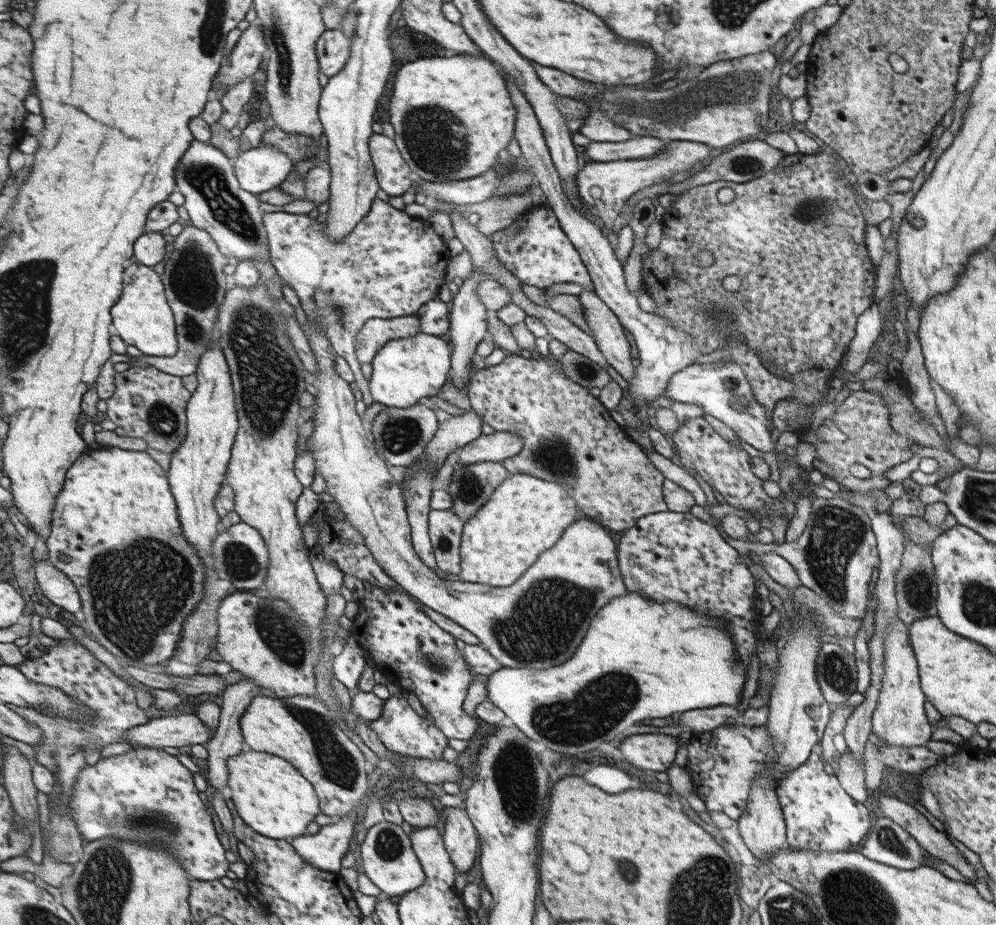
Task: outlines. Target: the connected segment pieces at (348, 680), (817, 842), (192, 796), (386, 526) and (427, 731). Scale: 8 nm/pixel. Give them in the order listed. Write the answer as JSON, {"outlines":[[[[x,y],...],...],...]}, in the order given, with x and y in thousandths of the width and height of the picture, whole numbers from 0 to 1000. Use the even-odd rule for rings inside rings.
{"outlines":[[[[354,686],[346,697],[343,707],[336,711],[337,733],[349,746],[357,750],[359,748],[359,735],[365,726],[367,714],[365,714],[365,703],[359,698],[359,690]]],[[[818,810],[807,826],[790,835],[779,849],[791,891],[791,909],[799,919],[853,920],[872,902],[874,878],[867,868],[857,865],[845,852],[838,837],[829,836],[827,828]]],[[[145,808],[87,828],[79,838],[70,874],[87,910],[118,904],[167,914],[196,949],[221,951],[231,945],[233,934],[207,868],[201,863],[195,835],[179,817]]],[[[308,343],[312,358],[312,373],[319,384],[320,391],[315,395],[319,415],[317,415],[317,448],[316,466],[311,472],[315,476],[315,484],[309,483],[308,489],[313,490],[318,497],[319,512],[325,515],[328,531],[336,538],[336,543],[347,556],[347,562],[359,570],[359,575],[366,582],[368,591],[377,601],[379,609],[405,636],[405,638],[425,651],[430,657],[463,676],[466,680],[475,684],[482,692],[482,698],[492,708],[496,709],[505,721],[508,722],[536,722],[538,724],[562,720],[580,703],[592,670],[596,662],[600,662],[604,655],[608,655],[612,649],[619,644],[630,642],[627,636],[622,617],[620,616],[620,598],[616,582],[608,573],[606,568],[585,560],[573,566],[566,575],[564,584],[557,588],[558,592],[543,597],[542,603],[528,616],[528,623],[520,627],[520,631],[508,635],[495,635],[491,631],[475,630],[470,628],[450,628],[441,625],[437,617],[427,611],[422,599],[415,588],[414,571],[409,554],[409,545],[406,539],[406,528],[398,521],[396,515],[390,509],[390,502],[379,486],[379,481],[373,480],[367,474],[367,465],[359,450],[359,432],[355,421],[346,409],[341,406],[337,394],[337,382],[333,370],[329,368],[324,357],[316,350],[316,346]]],[[[395,750],[385,761],[384,772],[374,779],[370,779],[370,786],[385,802],[385,806],[398,816],[416,818],[416,821],[432,821],[442,823],[445,821],[444,813],[450,806],[450,797],[442,787],[436,785],[434,778],[418,772],[412,761],[403,750]]]]}

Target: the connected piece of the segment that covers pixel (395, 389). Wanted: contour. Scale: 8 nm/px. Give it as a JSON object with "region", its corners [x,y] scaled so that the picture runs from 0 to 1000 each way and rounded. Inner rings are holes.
{"region":[[[421,359],[412,365],[388,371],[376,385],[370,419],[377,435],[396,441],[410,441],[423,430],[441,428],[442,419],[449,415],[452,400],[452,376],[446,366]]]}

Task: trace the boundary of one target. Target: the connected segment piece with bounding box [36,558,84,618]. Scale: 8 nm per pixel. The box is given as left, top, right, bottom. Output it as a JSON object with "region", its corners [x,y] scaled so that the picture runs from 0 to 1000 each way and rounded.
{"region":[[[49,603],[36,608],[36,623],[47,646],[62,658],[82,668],[84,652],[76,630]]]}

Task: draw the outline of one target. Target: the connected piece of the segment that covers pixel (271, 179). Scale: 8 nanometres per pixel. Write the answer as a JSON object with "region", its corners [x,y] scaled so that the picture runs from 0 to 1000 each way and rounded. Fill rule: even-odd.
{"region":[[[267,152],[259,160],[242,165],[235,176],[243,203],[261,212],[287,197],[298,179],[291,168]]]}

